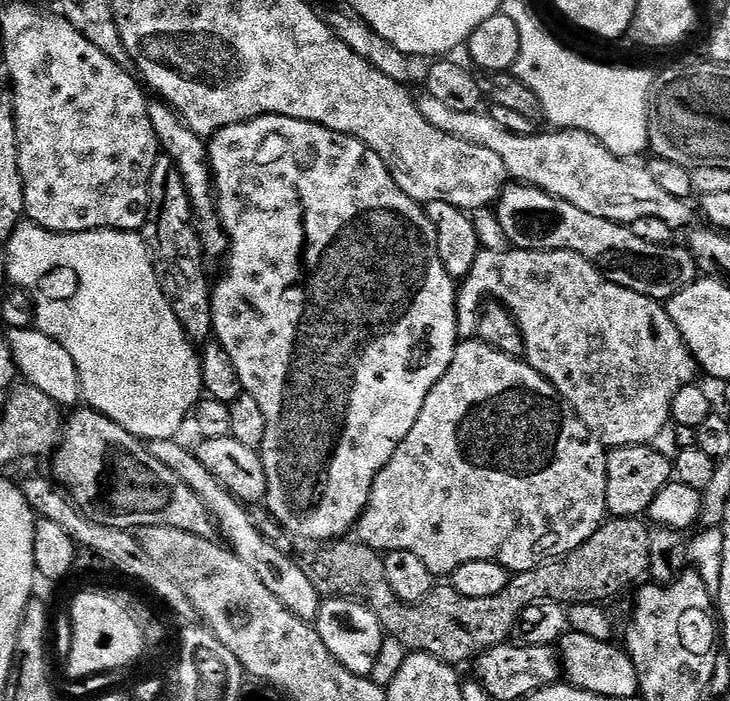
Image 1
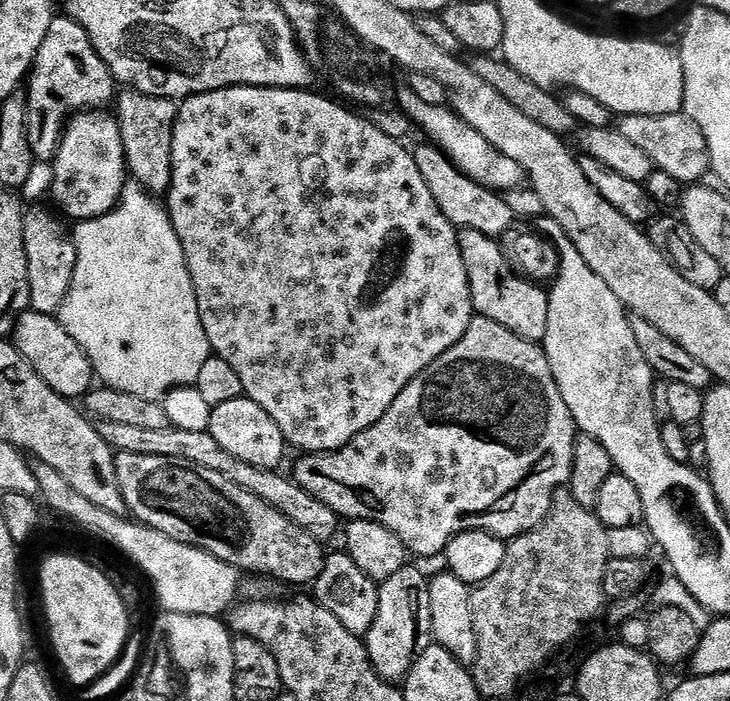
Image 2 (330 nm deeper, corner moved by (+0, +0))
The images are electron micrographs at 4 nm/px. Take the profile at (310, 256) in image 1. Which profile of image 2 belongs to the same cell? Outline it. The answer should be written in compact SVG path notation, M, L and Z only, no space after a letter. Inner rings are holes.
M241 86L238 88L219 88L213 92L204 92L200 96L189 96L179 105L176 124L172 127L172 166L170 179L166 185L166 193L168 192L166 211L172 219L172 225L180 239L180 245L184 251L184 260L188 263L188 273L192 279L192 285L196 287L200 321L208 339L209 349L232 367L234 374L244 387L243 395L247 399L253 400L258 406L262 406L262 410L266 410L266 414L270 414L270 418L274 418L276 425L284 431L285 441L291 447L293 444L296 448L304 448L300 450L305 453L323 454L343 448L358 433L367 432L373 424L377 424L388 413L388 408L395 402L396 395L421 370L430 366L430 362L434 362L442 353L450 350L450 346L454 346L454 342L458 342L462 338L462 334L468 329L473 311L468 298L468 276L464 273L464 260L460 257L457 233L454 231L453 224L441 214L440 207L436 205L436 199L432 196L432 191L426 186L413 153L408 153L394 137L387 136L382 129L375 128L370 121L355 116L355 114L360 114L352 111L349 107L343 106L335 99L332 99L333 101L327 100L326 97L319 96L318 93L312 91L298 88L250 88Z

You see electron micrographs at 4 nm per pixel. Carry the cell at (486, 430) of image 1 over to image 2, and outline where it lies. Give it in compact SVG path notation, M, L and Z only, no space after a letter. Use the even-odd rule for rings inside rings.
M476 318L469 323L468 329L462 334L462 338L458 342L454 342L454 346L450 346L450 350L446 350L437 358L434 362L430 362L430 366L426 366L421 372L418 373L415 378L413 378L410 383L404 389L396 395L396 400L388 408L388 413L383 416L377 424L373 424L367 432L360 432L349 444L344 445L343 448L338 448L334 452L325 452L323 454L304 454L301 455L301 460L296 464L296 474L294 474L294 481L296 484L302 488L302 490L308 492L318 502L322 502L330 511L335 512L340 518L345 521L352 520L369 520L372 523L380 523L382 527L386 530L390 530L396 535L397 539L401 541L403 547L413 552L413 557L422 556L439 556L443 553L444 547L448 545L448 541L452 539L453 536L462 534L463 532L488 532L492 536L498 536L501 540L507 542L514 536L521 536L523 532L528 532L531 528L536 527L541 520L547 515L549 508L554 502L554 497L557 495L556 487L560 483L567 481L570 476L570 469L573 465L574 457L574 441L572 442L572 432L574 433L574 425L572 423L572 416L568 413L567 408L560 403L559 399L554 395L554 385L552 383L552 377L548 374L548 363L544 357L543 347L537 346L533 341L526 340L522 336L515 336L510 330L506 330L498 322L493 320L486 320L483 318Z

